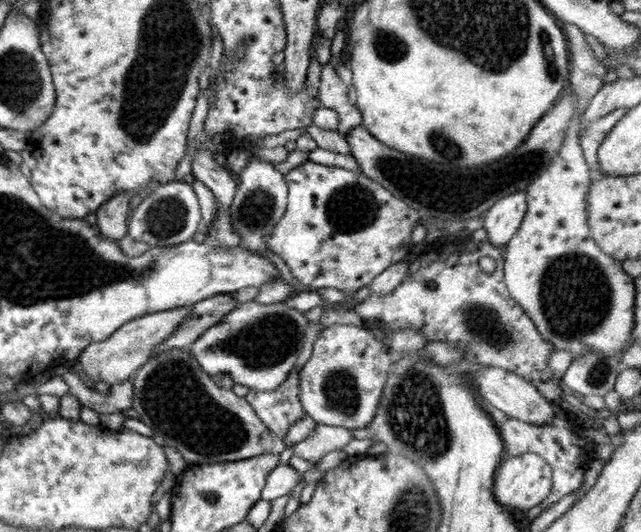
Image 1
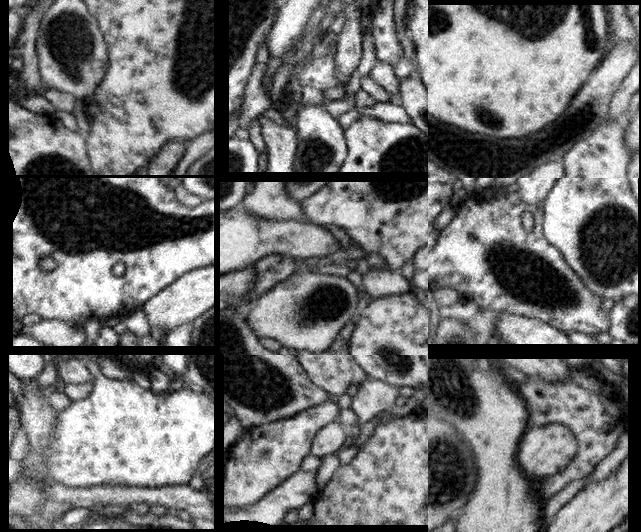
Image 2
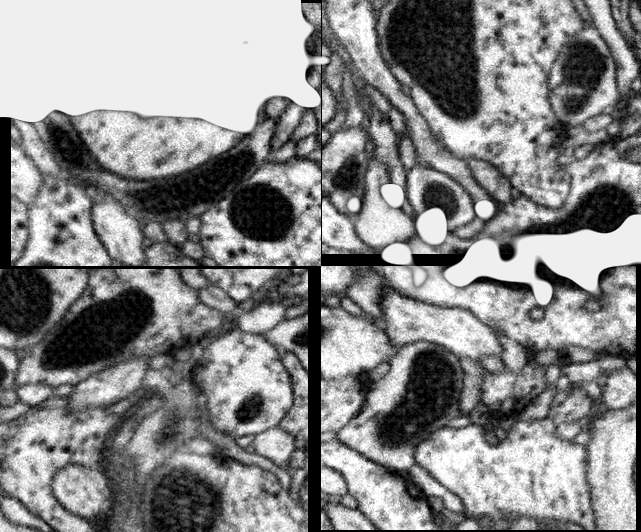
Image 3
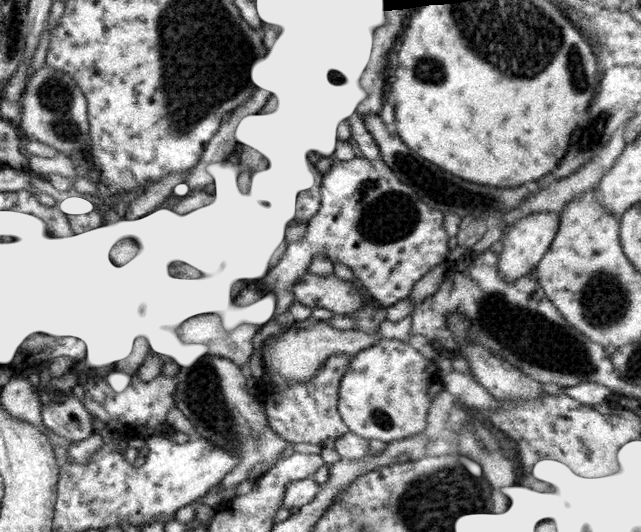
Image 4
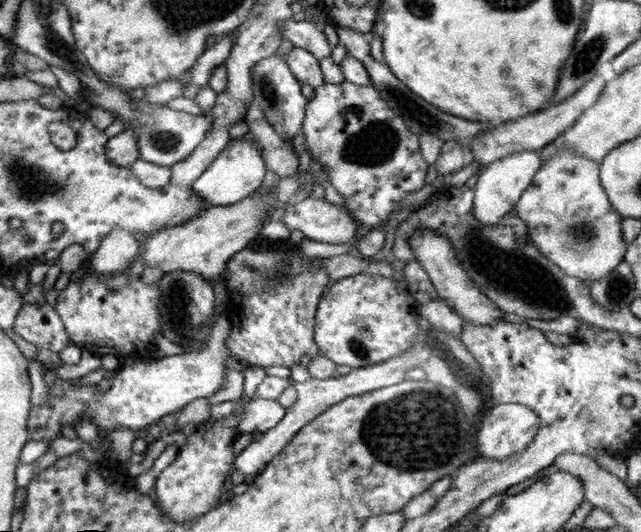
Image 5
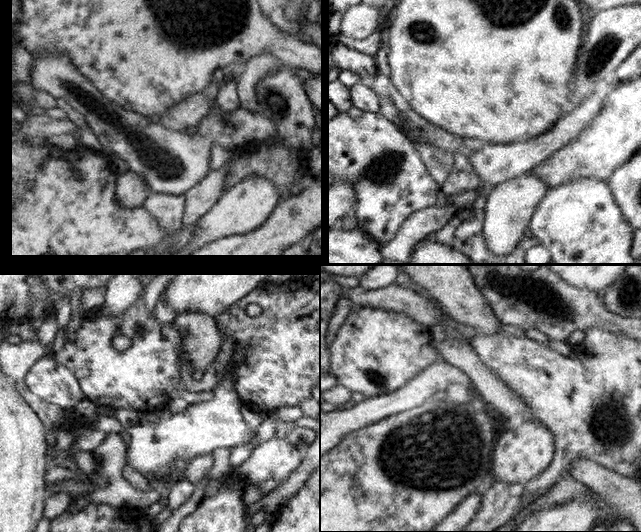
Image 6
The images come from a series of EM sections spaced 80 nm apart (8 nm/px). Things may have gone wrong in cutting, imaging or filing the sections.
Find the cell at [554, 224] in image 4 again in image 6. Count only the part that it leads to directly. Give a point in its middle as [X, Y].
[511, 206]

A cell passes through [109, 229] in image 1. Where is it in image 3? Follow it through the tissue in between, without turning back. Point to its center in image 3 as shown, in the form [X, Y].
[500, 188]

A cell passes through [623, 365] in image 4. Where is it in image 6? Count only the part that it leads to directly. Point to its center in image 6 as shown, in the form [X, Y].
[626, 297]

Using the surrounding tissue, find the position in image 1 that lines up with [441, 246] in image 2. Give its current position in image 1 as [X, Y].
[403, 295]

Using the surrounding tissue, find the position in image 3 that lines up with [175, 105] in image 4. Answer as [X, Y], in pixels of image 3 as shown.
[459, 81]

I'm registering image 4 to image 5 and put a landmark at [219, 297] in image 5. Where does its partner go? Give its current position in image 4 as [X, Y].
[246, 377]

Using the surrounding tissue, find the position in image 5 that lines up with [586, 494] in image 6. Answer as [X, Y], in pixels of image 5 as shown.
[565, 480]

